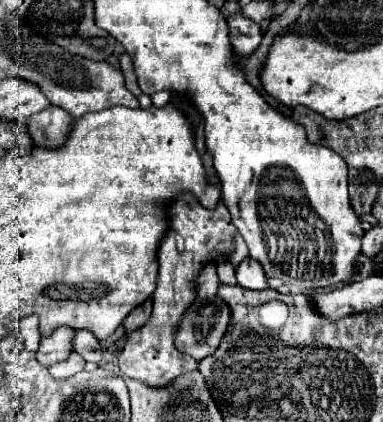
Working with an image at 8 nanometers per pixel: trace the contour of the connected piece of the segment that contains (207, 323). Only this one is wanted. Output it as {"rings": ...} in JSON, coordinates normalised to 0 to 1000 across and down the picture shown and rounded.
{"rings":[[[504,713],[493,723],[493,732],[483,737],[483,746],[473,751],[473,765],[462,770],[457,822],[478,841],[493,841],[493,846],[525,855],[530,846],[551,841],[572,822],[572,808],[587,794],[593,770],[598,770],[598,732],[593,732],[593,723],[572,723],[567,713]]]}

